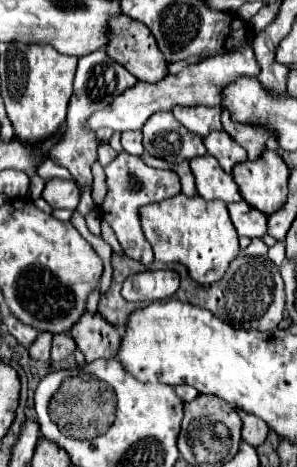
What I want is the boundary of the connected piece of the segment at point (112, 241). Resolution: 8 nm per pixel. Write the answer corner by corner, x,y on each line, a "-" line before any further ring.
105,220
101,221
101,238
111,246
112,250
118,254
123,254
123,250
121,245
119,244
117,238
115,238
115,234
113,234
113,230
107,226
107,222

